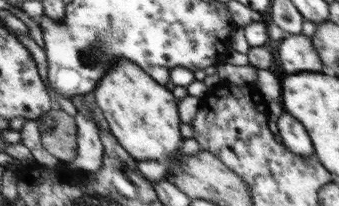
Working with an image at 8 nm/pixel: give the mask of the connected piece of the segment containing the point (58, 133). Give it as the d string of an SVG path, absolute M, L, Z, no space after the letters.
M56 108L54 111L46 112L35 120L43 148L63 166L78 155L77 152L77 128L73 116L65 114L65 111Z

